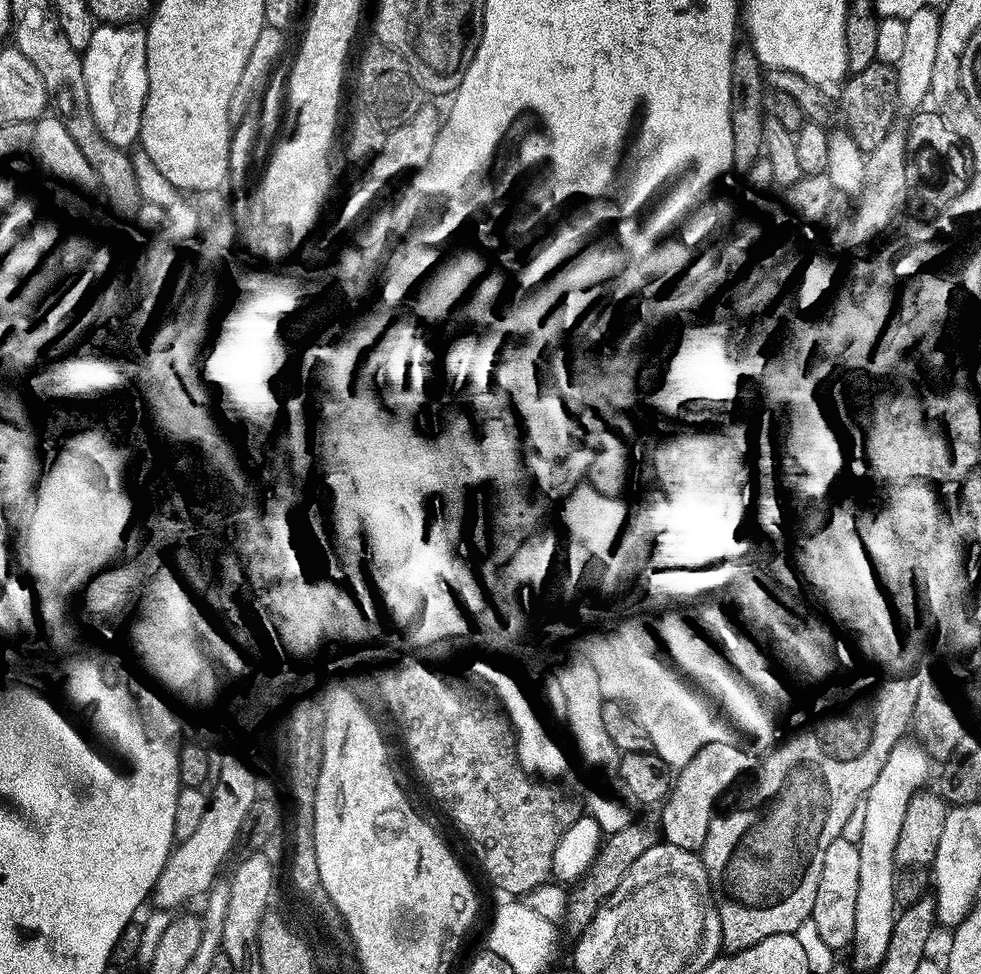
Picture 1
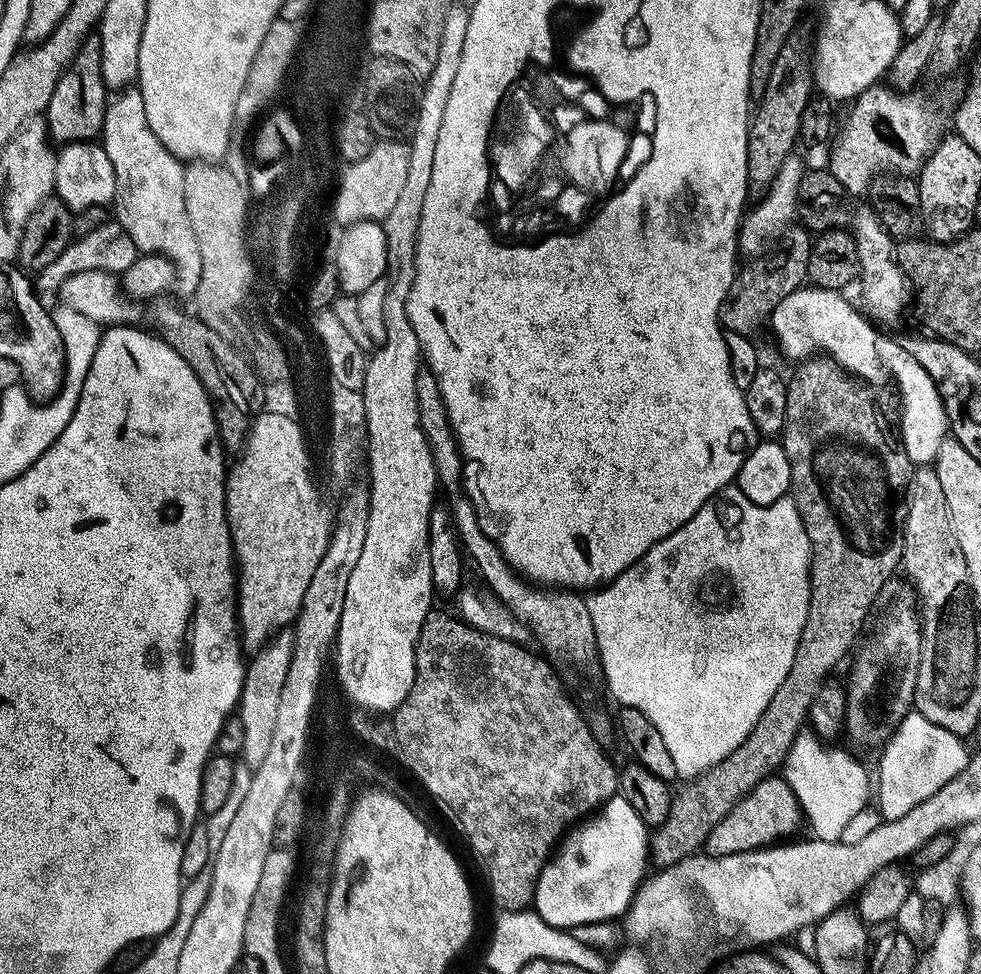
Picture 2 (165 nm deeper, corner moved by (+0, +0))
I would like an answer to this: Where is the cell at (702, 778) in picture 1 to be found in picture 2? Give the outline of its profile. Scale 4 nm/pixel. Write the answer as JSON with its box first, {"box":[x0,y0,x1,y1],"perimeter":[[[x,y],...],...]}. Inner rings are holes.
{"box":[706,774,802,856],"perimeter":[[[773,774],[758,782],[758,786],[754,786],[750,794],[743,796],[732,807],[730,814],[726,814],[726,818],[722,818],[722,822],[718,822],[714,830],[710,830],[706,852],[709,856],[729,856],[739,852],[763,850],[775,845],[777,841],[784,842],[795,837],[792,835],[799,824],[802,824],[802,813],[794,790],[785,779]]]}

